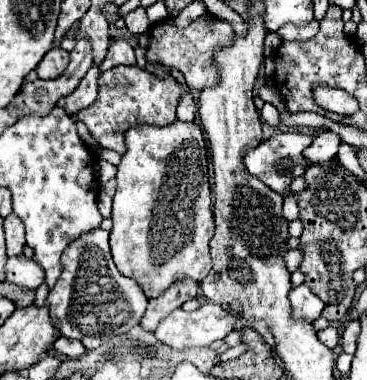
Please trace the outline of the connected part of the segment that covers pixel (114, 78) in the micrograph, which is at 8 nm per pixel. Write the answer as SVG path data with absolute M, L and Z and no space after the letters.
M115 66L99 76L99 96L95 104L89 110L79 112L77 118L87 126L87 130L101 148L125 154L125 132L143 124L167 126L175 122L175 110L179 106L181 94L183 88L175 82L173 76L159 80L157 76L141 70L139 66Z

